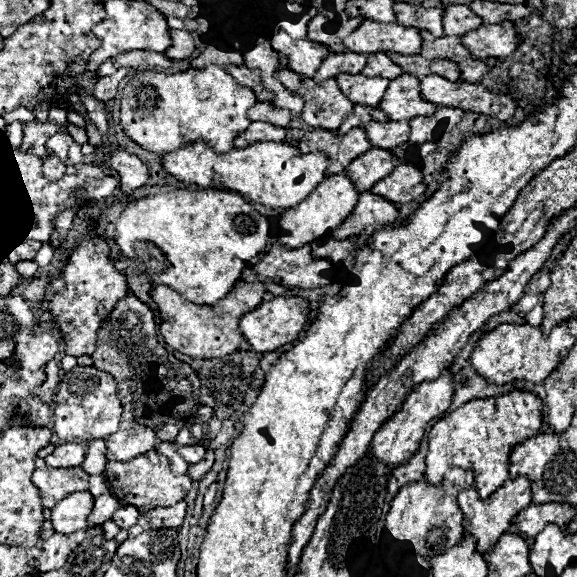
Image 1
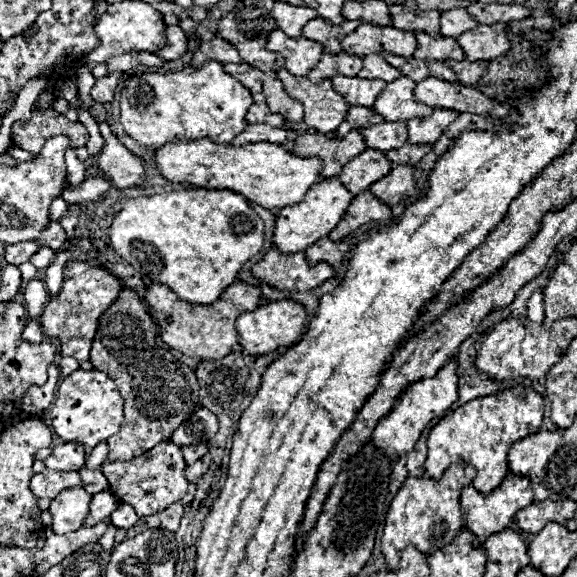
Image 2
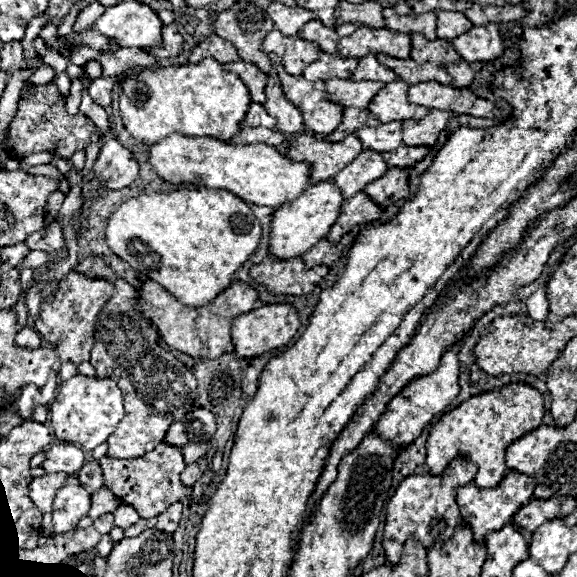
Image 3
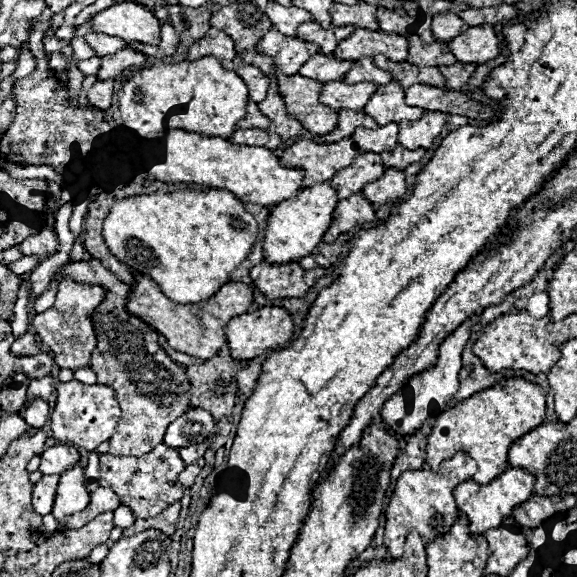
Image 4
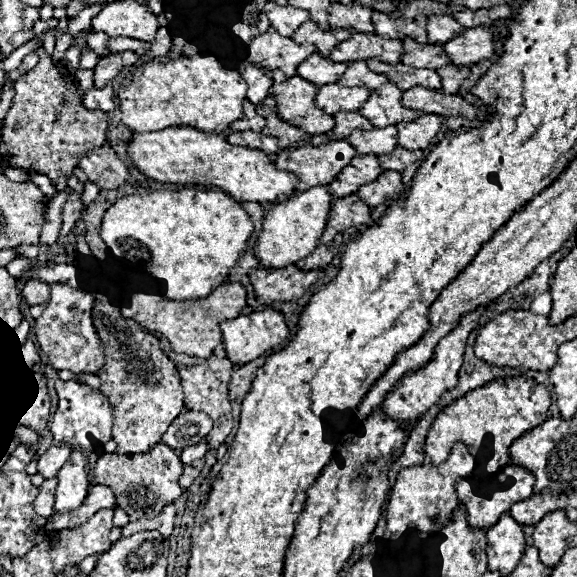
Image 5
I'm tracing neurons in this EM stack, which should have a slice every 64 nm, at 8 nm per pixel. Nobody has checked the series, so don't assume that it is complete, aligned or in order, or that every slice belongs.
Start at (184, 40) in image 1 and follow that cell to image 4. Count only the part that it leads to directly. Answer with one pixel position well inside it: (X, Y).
(168, 46)

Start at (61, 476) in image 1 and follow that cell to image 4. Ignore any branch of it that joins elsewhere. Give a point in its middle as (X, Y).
(43, 497)

